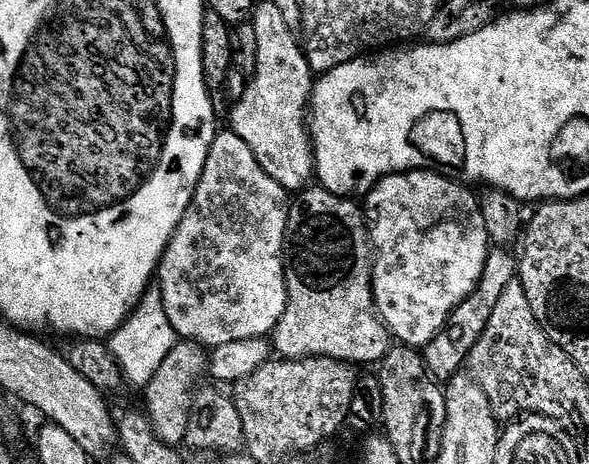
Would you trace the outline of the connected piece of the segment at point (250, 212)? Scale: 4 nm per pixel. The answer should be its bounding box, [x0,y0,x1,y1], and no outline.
[157,131,289,347]

